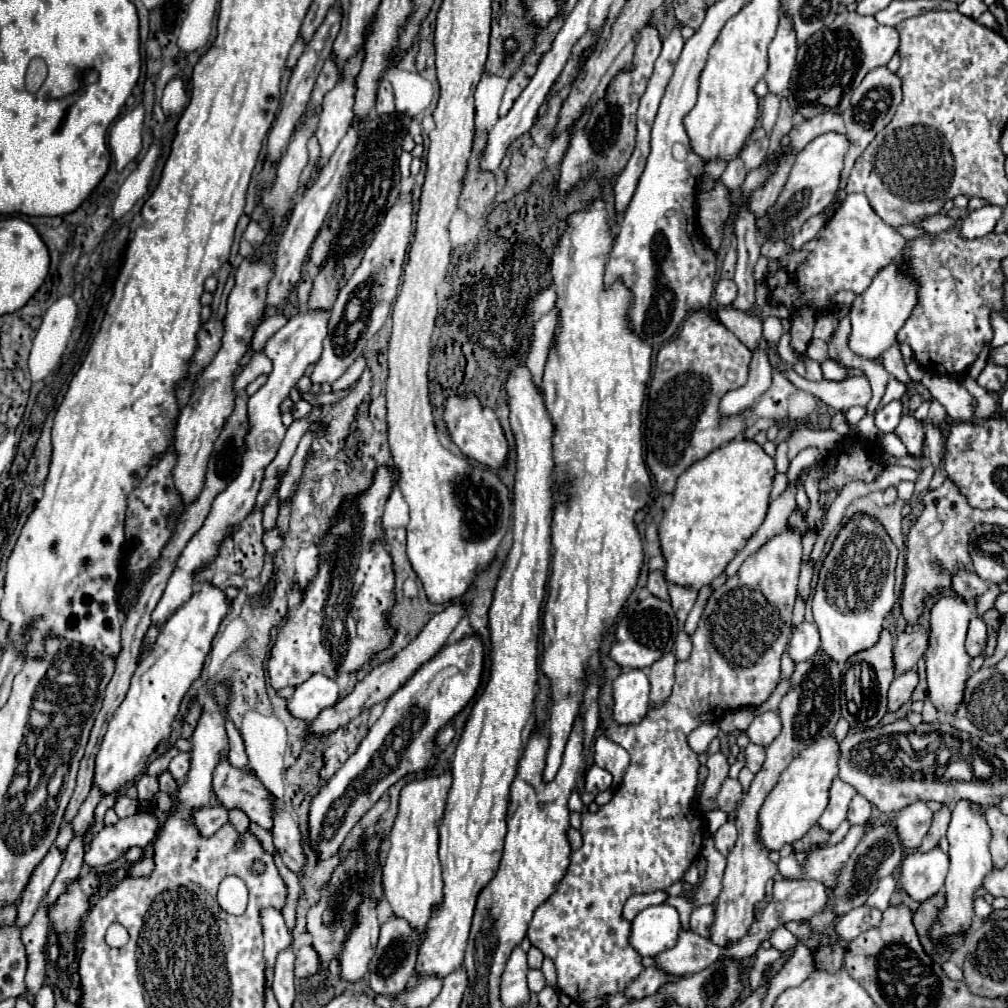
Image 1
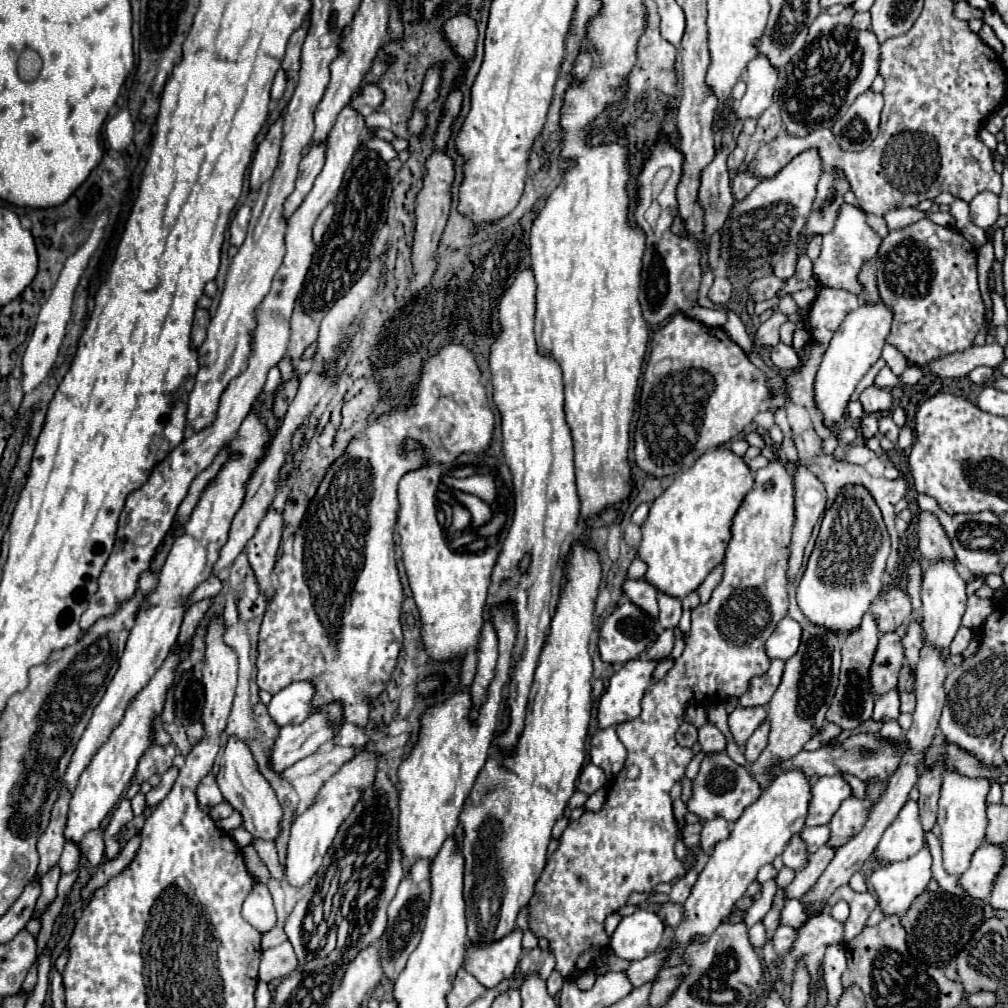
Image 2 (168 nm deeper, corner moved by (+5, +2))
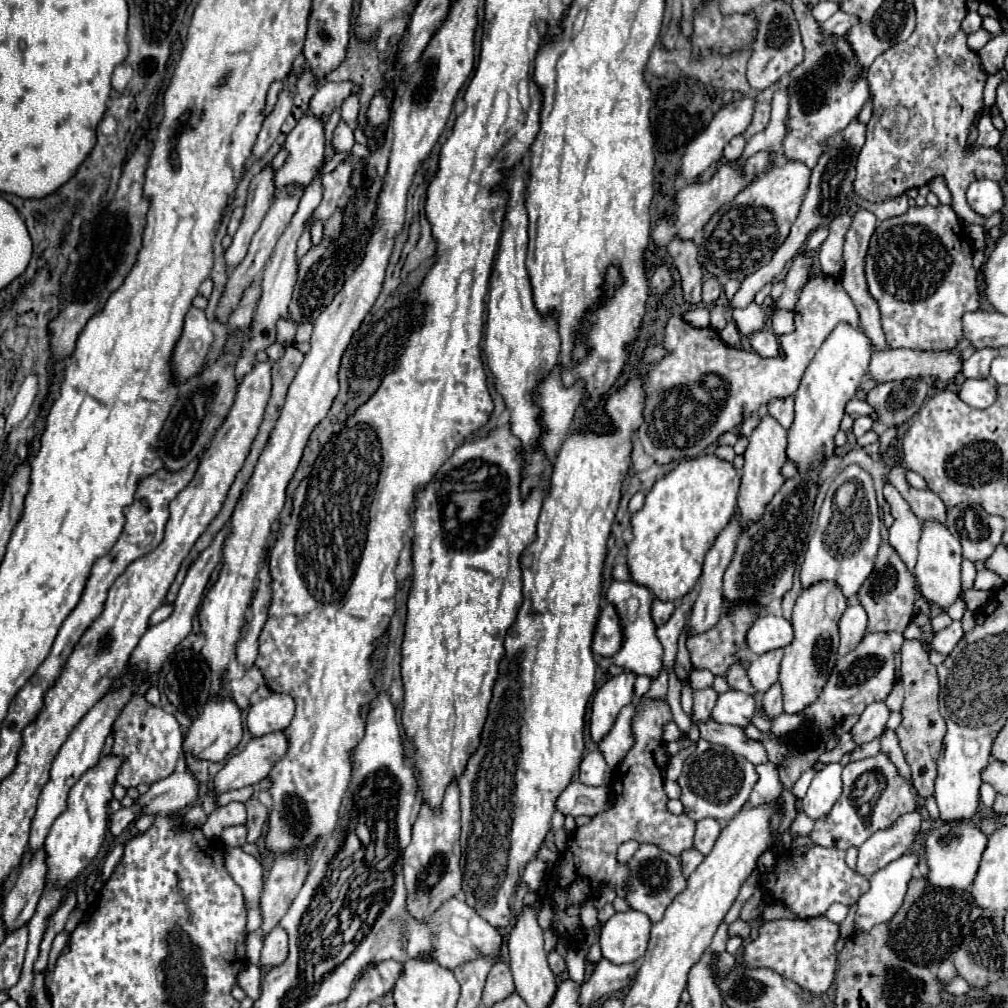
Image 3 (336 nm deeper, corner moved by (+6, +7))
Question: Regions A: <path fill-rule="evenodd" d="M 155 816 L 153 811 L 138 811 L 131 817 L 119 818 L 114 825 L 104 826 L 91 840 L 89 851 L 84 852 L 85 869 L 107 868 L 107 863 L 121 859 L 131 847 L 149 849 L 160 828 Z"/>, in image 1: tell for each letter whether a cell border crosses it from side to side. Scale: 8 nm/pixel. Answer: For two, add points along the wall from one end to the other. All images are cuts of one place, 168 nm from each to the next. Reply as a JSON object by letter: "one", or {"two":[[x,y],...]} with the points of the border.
{"A":"one"}

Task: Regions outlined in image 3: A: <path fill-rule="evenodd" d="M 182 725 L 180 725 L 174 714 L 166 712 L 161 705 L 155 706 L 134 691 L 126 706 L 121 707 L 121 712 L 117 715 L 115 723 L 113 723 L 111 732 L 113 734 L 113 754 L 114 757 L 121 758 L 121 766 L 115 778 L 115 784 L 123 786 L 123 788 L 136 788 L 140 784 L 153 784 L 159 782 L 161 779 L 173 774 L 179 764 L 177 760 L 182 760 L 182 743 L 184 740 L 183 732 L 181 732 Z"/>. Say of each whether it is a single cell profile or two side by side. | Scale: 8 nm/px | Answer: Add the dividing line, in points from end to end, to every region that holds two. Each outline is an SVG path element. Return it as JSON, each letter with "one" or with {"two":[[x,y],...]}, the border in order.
{"A":"one"}

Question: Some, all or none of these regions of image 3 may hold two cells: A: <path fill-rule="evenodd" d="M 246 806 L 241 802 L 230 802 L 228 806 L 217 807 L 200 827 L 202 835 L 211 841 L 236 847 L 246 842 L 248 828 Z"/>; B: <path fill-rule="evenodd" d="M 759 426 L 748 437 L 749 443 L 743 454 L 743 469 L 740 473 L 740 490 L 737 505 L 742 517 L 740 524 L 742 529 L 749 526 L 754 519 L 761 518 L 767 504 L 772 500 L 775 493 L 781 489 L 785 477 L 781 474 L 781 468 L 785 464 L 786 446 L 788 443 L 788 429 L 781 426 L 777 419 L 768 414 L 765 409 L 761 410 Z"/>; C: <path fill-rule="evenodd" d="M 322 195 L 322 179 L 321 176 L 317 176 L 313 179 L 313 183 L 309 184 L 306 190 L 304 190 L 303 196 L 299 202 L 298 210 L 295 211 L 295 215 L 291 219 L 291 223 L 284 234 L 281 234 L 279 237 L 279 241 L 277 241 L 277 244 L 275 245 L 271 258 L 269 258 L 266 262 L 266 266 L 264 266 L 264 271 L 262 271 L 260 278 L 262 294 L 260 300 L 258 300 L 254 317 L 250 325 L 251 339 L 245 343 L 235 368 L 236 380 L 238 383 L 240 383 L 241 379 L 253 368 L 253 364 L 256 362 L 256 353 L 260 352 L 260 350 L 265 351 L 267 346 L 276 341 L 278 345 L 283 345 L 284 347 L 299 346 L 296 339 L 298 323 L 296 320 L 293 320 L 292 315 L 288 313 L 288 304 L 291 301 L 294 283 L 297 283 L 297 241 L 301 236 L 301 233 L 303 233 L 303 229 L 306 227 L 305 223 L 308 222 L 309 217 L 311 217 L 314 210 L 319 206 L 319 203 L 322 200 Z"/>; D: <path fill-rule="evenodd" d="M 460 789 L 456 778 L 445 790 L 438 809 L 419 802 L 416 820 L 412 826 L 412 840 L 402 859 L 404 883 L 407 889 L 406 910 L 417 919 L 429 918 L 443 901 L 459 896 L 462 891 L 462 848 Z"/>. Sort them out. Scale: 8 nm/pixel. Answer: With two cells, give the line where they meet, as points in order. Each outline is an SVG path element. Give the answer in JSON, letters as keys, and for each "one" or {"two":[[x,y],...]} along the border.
{"A":{"two":[[246,824],[228,826],[220,833],[219,840]]},"B":"one","C":{"two":[[288,314],[282,315],[275,323],[274,336],[276,340]]},"D":"one"}

